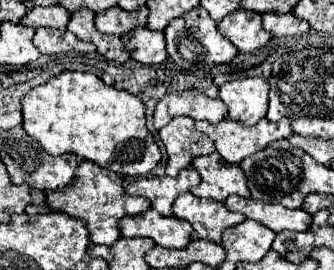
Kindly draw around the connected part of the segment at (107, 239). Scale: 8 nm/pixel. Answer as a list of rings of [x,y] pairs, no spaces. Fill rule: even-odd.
[[[84,160],[72,182],[60,190],[48,190],[48,204],[54,210],[66,212],[74,218],[82,218],[88,224],[88,232],[90,232],[90,240],[92,244],[114,244],[120,238],[120,220],[124,216],[132,216],[132,214],[142,214],[150,208],[150,202],[142,196],[130,196],[124,190],[122,178],[118,174],[114,174],[112,170],[106,170],[102,166],[96,166],[88,160]]]

